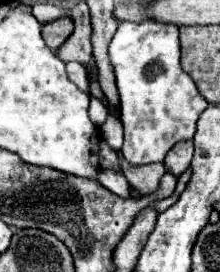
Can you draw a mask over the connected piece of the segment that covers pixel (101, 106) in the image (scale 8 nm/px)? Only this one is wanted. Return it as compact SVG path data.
M90 96L90 105L88 112L90 119L98 127L100 127L105 122L109 113L106 105L99 99L92 96Z

